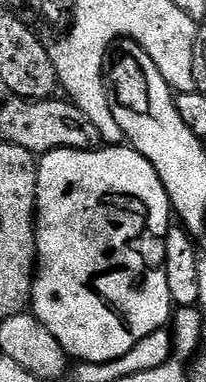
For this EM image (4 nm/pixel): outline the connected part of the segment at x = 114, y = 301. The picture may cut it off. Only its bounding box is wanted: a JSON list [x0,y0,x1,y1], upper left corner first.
[31,145,173,363]

